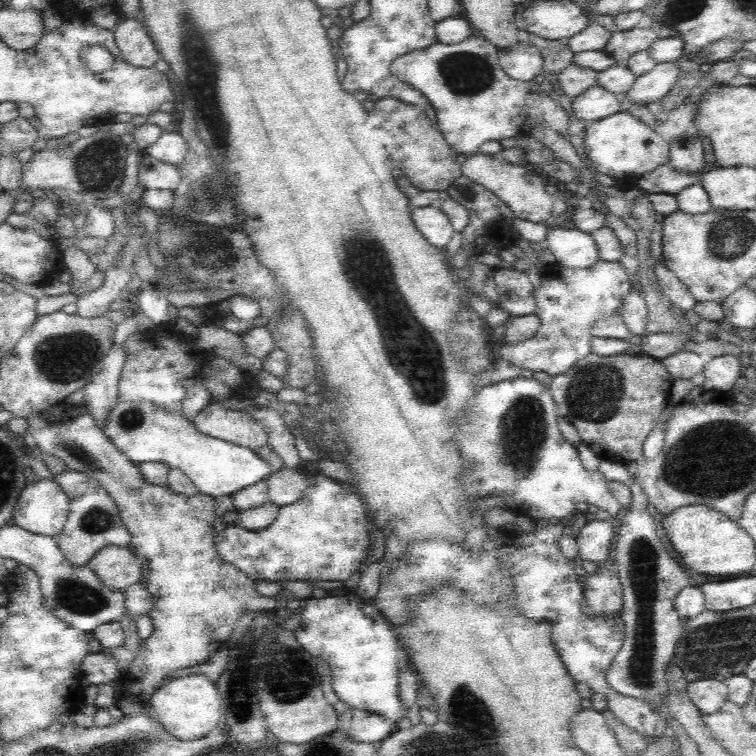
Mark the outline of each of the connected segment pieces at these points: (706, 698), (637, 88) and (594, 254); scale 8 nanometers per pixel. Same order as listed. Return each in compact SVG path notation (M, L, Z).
M702 679L689 682L687 693L701 713L712 714L724 707L729 692L725 681Z
M674 62L655 64L652 70L637 76L624 94L628 100L638 104L647 105L659 101L672 90L679 72L680 69Z
M553 226L544 242L554 254L555 262L566 268L588 268L600 259L592 235L577 228Z

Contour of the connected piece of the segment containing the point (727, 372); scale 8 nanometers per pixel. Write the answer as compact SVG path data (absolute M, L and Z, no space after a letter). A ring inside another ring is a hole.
M734 354L716 356L704 366L705 380L702 388L712 394L732 391L734 381L741 376L742 370L742 362L739 356Z

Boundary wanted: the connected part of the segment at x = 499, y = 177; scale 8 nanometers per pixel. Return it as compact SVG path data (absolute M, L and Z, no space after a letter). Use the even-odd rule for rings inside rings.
M480 152L467 155L461 164L462 174L491 190L502 202L506 203L515 218L531 220L532 222L545 222L551 216L555 196L546 193L545 176L535 168L528 168L523 163L510 163L504 154L487 155Z

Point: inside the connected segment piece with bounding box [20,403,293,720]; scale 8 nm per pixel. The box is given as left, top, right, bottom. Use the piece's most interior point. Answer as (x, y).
(198, 598)

